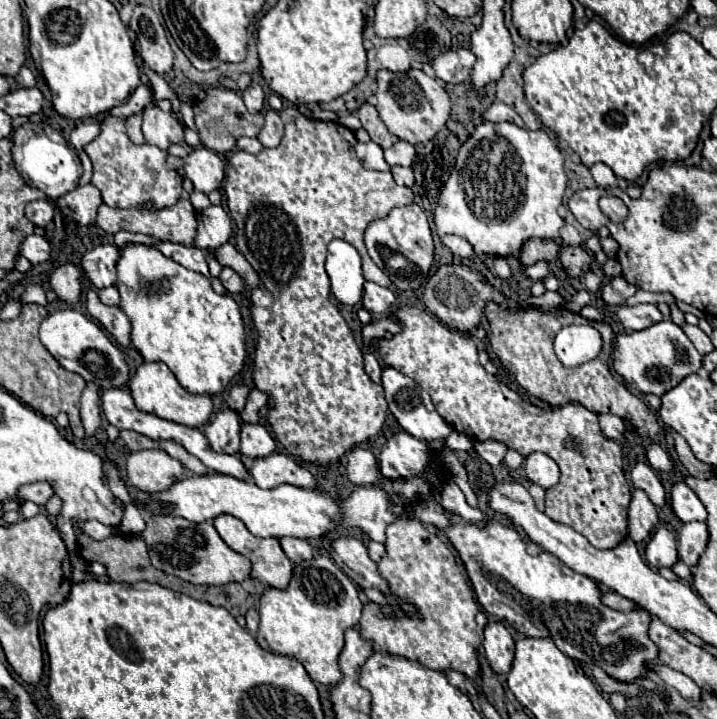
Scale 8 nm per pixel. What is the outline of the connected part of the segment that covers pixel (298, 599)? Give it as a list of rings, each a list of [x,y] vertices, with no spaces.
[[[321,555],[295,565],[287,589],[269,587],[261,595],[257,643],[265,651],[297,659],[313,681],[337,685],[343,677],[339,669],[339,653],[345,645],[343,633],[359,623],[361,611],[363,605],[359,601],[357,585],[333,563],[331,557]]]

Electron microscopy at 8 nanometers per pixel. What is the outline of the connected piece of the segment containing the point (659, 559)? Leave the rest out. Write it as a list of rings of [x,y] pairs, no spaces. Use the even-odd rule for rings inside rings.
[[[665,527],[655,529],[651,535],[651,541],[645,549],[645,559],[649,567],[661,569],[661,567],[673,567],[677,563],[677,549],[675,549],[675,537]]]

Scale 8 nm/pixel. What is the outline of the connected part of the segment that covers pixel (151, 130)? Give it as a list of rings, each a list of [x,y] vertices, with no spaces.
[[[149,103],[143,109],[143,135],[147,143],[157,145],[159,149],[169,149],[173,143],[183,143],[181,125],[155,103]]]

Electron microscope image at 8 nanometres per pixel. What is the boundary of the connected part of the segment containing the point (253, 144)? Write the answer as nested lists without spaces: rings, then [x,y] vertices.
[[[241,137],[237,141],[237,149],[241,151],[247,151],[247,153],[259,153],[263,149],[263,145],[255,139],[255,137]]]

